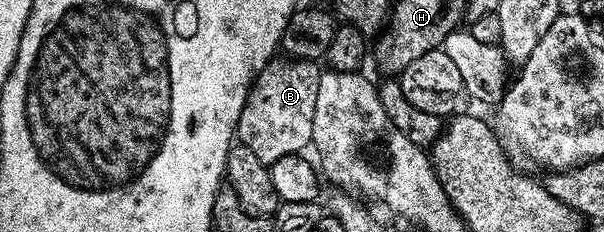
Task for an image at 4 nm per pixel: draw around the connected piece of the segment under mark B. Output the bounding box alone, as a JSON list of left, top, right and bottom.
[236,57,320,164]

